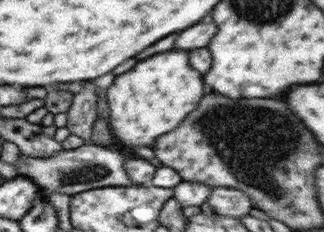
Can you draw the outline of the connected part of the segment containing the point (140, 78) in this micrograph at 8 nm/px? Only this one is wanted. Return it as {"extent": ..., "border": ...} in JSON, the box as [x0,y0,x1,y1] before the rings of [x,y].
{"extent":[109,52,204,148],"border":[[[163,52],[153,58],[137,62],[129,72],[117,76],[109,88],[111,124],[115,136],[129,148],[147,148],[161,134],[171,132],[179,122],[195,110],[199,98],[204,96],[201,76],[189,68],[185,52]]]}

